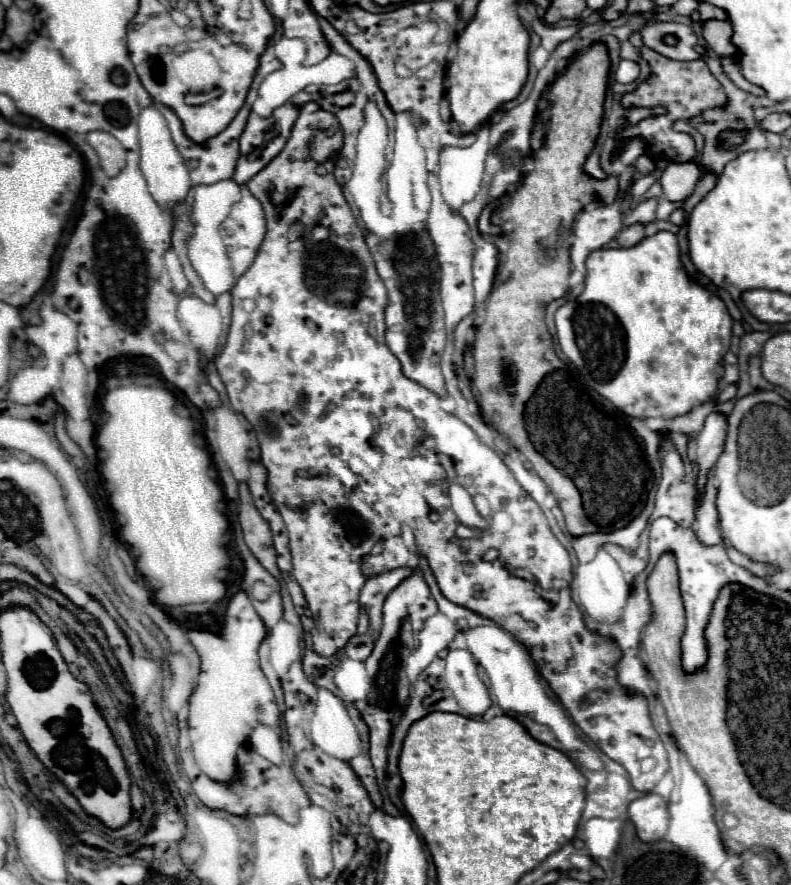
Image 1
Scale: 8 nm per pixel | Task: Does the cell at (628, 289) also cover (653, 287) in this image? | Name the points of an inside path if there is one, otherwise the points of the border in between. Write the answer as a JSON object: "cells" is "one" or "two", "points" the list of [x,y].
{"cells":"one","points":[[640,294]]}

